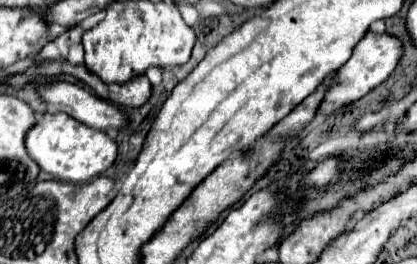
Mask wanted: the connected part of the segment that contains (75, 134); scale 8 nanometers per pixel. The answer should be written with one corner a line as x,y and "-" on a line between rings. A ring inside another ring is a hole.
43,112
41,120
37,120
25,134
27,154
37,162
37,166
63,182
87,182
99,174
103,174
117,156
117,144
99,130
93,130
75,118
69,118
63,112

